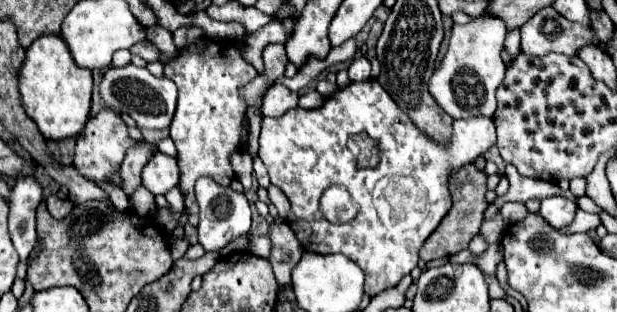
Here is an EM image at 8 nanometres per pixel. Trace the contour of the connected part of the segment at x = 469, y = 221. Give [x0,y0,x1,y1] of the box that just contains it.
[420,164,488,262]

